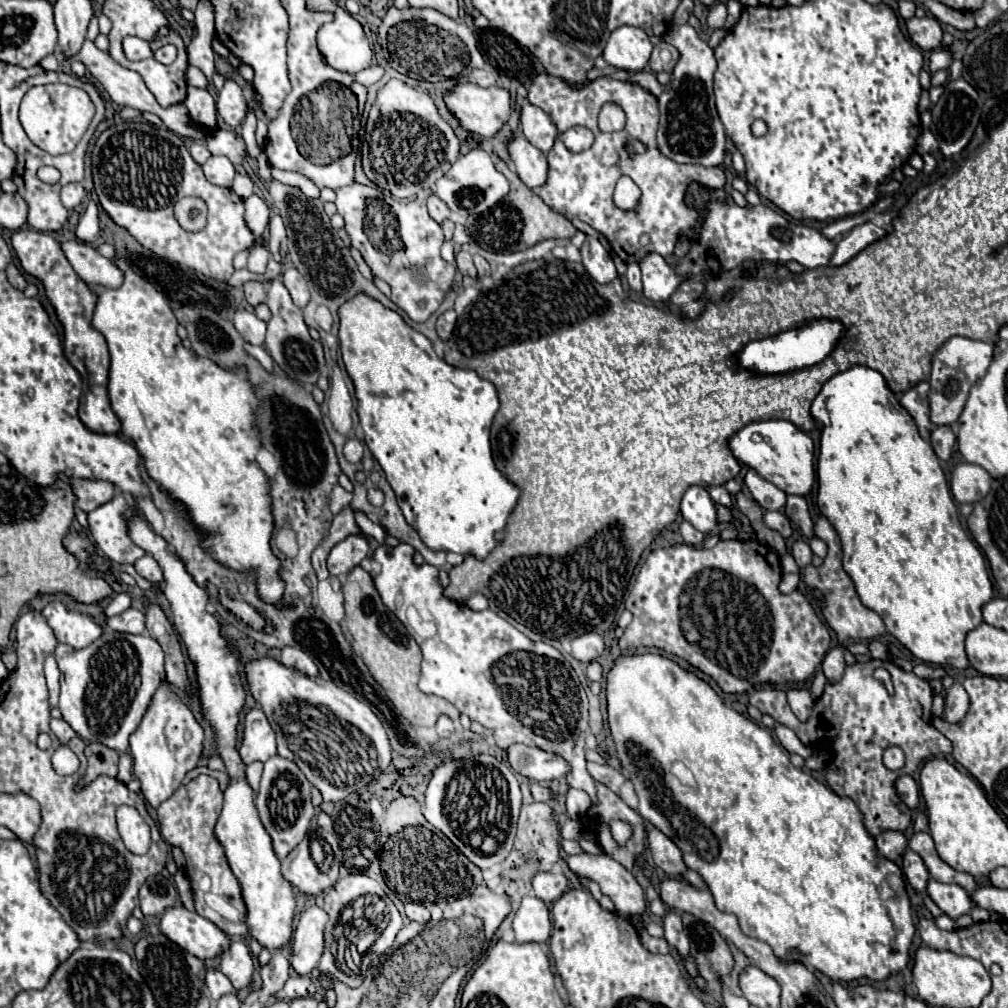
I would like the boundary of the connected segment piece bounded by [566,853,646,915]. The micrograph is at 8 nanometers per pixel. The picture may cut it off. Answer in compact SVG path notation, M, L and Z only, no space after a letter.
M578 853L570 855L566 863L574 875L596 881L602 893L612 899L618 913L636 915L646 909L644 891L634 879L634 875L608 855Z

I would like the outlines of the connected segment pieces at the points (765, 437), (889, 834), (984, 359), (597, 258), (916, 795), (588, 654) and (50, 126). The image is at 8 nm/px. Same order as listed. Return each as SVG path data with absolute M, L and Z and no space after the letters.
M758 421L740 429L730 439L730 449L738 461L756 469L758 475L774 483L786 495L808 495L814 485L814 441L790 421Z
M886 831L886 833L880 833L876 837L876 847L878 847L878 853L894 863L902 863L902 855L908 847L908 839L904 833L900 831Z
M952 337L946 341L936 355L932 357L932 373L930 373L930 421L938 427L942 425L954 425L964 409L964 403L968 399L968 391L972 387L970 377L982 377L992 361L992 343L974 341L966 337Z
M586 237L580 253L582 253L582 265L598 283L610 283L618 277L614 261L610 253L602 247L598 237Z
M902 775L902 777L896 781L896 789L898 789L900 799L902 799L910 809L916 809L916 807L918 807L918 803L920 803L920 789L918 789L916 781L914 781L910 775Z
M584 633L572 639L572 655L582 663L592 663L604 651L604 641L598 633Z
M62 83L32 87L24 95L20 105L20 123L26 135L30 137L32 143L38 143L40 149L52 155L70 153L76 147L76 143L82 139L92 117L94 117L94 103L90 101L88 93L78 87L70 87Z

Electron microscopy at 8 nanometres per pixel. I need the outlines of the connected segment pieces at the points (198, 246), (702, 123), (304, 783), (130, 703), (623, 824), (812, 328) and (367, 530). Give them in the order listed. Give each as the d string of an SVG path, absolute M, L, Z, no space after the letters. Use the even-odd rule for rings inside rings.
M124 121L102 131L92 149L92 177L100 205L116 225L158 257L182 263L206 277L228 281L234 273L234 255L254 241L244 225L242 199L232 189L208 183L182 137L166 127L154 129L150 123ZM186 195L204 199L210 209L208 225L200 233L184 231L174 219L172 207Z
M672 25L664 41L674 45L680 51L680 59L672 71L670 83L664 87L658 97L660 105L660 127L658 127L658 145L660 151L674 159L676 163L700 163L704 167L716 167L724 161L726 151L726 133L724 125L718 119L712 93L712 77L716 71L714 51L702 41L692 25Z
M274 755L264 763L264 773L262 773L260 789L258 789L256 807L258 807L260 819L264 823L264 829L272 837L274 853L278 855L278 859L284 859L298 845L298 841L302 841L302 837L306 835L306 831L310 827L312 817L316 815L316 809L312 807L310 789L312 789L312 785L308 783L306 775L298 769L298 765L294 765L294 761Z
M108 631L90 643L84 649L72 649L70 645L60 643L54 651L54 657L60 667L60 711L64 721L84 739L96 741L118 753L128 751L128 741L134 729L140 725L154 693L164 683L164 653L158 641L148 635L130 635L130 633L116 633Z
M620 819L612 821L610 829L612 829L612 835L618 841L618 845L624 845L632 837L632 833L634 833L634 827L628 821L620 821Z
M830 319L810 321L802 329L790 329L790 331L780 333L778 337L750 341L744 347L744 351L738 355L738 361L744 369L750 369L754 373L784 373L784 371L804 369L804 367L820 363L834 349L842 333L844 333L844 327L838 321L830 321Z
M356 511L354 517L363 533L372 536L380 545L384 544L386 532L380 525L369 520L362 511Z

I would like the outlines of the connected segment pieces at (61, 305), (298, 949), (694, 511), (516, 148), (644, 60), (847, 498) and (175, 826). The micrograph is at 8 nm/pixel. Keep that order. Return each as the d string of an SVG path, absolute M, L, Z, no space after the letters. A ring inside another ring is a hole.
M20 229L12 233L12 247L20 261L20 267L40 279L44 283L44 291L48 301L52 303L62 327L64 327L64 355L68 359L80 359L86 367L86 379L88 379L88 391L82 397L78 417L80 421L94 433L100 435L116 435L122 429L122 423L118 421L118 415L112 411L110 397L108 397L108 371L110 371L110 353L108 345L102 333L98 333L92 325L92 311L96 305L96 295L88 289L88 285L74 273L70 263L66 261L60 243L52 239L46 233L34 231L34 229Z
M316 905L302 911L300 921L292 935L290 965L292 965L294 973L310 975L316 969L316 965L322 957L322 949L324 949L322 933L324 933L326 921L328 921L326 913Z
M698 485L688 487L680 503L680 513L688 523L692 523L692 527L702 531L704 535L710 535L718 529L716 501L704 487Z
M514 137L510 141L508 149L510 149L510 157L516 165L516 173L526 183L526 187L530 187L530 189L542 187L548 177L546 153L536 149L524 137Z
M622 25L610 35L602 57L606 59L608 65L636 73L648 67L652 47L654 45L650 43L648 35L642 29Z
M860 365L824 383L812 403L812 415L824 427L816 471L818 507L842 539L844 571L854 581L860 601L882 617L888 633L916 659L968 669L964 639L982 623L982 605L992 601L992 583L980 549L962 531L958 509L930 443L918 435L912 417L900 407L884 377Z
M200 775L196 779L192 779L188 785L182 785L168 801L164 801L156 811L158 811L158 825L160 825L160 833L162 837L170 843L182 849L184 857L186 857L186 877L192 885L192 893L194 893L194 903L196 903L196 911L206 917L208 921L212 921L214 925L218 925L218 929L222 929L228 937L244 937L248 935L248 925L246 925L246 903L242 899L242 889L238 879L234 877L226 857L224 857L224 849L222 845L214 839L212 829L214 823L220 815L222 809L222 791L218 787L218 781L214 777L208 775ZM208 889L208 893L214 893L218 897L222 897L226 903L230 903L236 911L238 911L238 919L230 921L226 917L222 917L216 909L210 909L206 905L204 899L204 891Z

